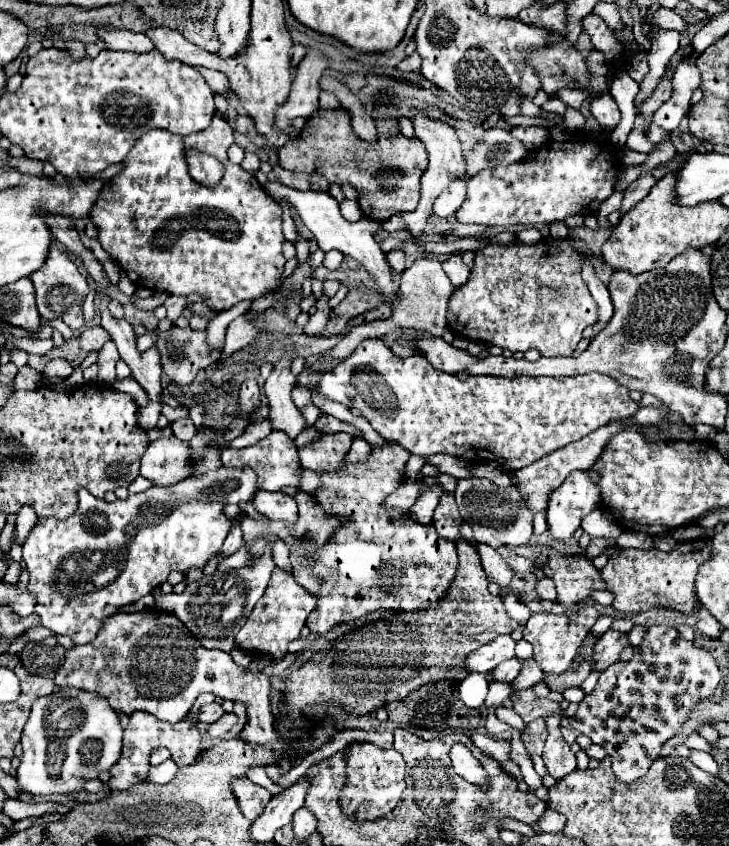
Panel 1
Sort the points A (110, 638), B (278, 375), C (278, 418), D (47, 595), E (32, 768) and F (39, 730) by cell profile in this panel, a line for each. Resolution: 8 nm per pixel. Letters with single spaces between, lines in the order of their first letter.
A
B C
D
E F

